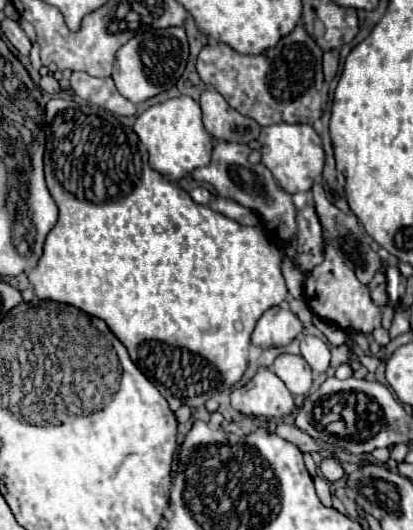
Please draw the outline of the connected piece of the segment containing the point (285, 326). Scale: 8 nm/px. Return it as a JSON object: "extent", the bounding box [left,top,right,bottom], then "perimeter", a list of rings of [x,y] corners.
{"extent":[251,305,303,347],"perimeter":[[[275,305],[269,307],[257,321],[251,343],[259,347],[283,347],[291,343],[301,331],[303,325],[299,317],[291,309],[281,309]]]}

